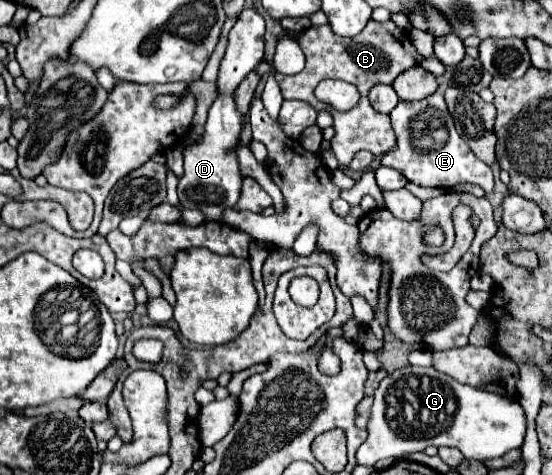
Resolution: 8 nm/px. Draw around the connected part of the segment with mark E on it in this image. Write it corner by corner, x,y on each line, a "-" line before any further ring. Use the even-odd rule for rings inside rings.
434,93
428,99
408,103
400,101
396,109
390,113
392,127
396,131
398,143
392,151
388,151
382,157
384,167
398,169
406,179
420,187
438,187
438,189
450,189
458,183
476,183
480,185
486,193
494,189
494,177
492,169
480,161
468,143
456,133
452,115
446,109
442,93
-
416,133
418,133
418,143
424,143
424,149
416,147

